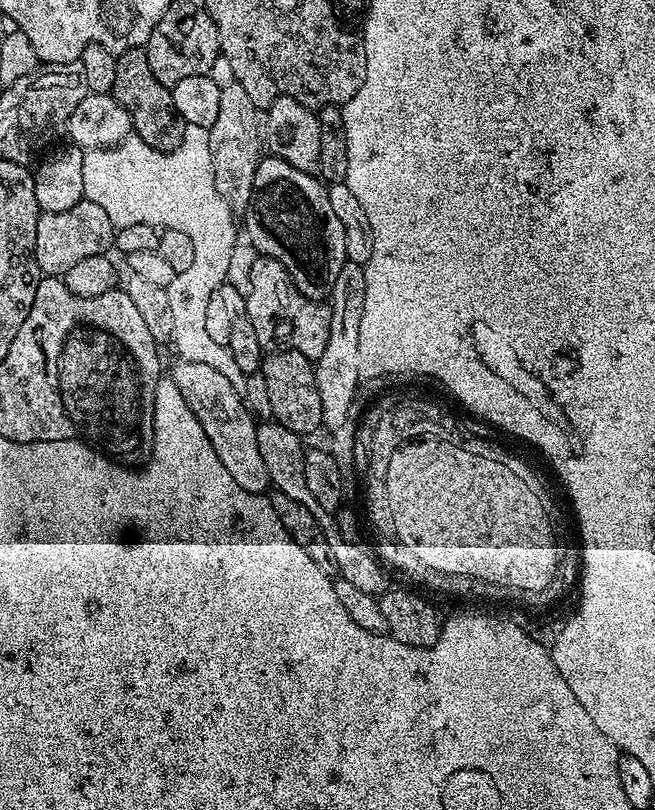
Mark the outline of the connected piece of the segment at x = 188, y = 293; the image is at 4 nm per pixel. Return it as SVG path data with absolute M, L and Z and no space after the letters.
M220 248L220 256L204 256L200 260L200 252L196 252L196 264L190 262L186 270L175 273L172 281L168 283L168 297L170 298L170 319L174 321L174 330L170 341L171 347L176 347L176 356L181 360L190 362L202 362L202 366L212 366L234 386L240 390L244 387L245 372L238 370L238 364L234 358L230 358L230 350L218 346L214 338L210 338L206 330L206 305L210 303L210 294L219 284L225 283L227 267L230 263L230 253Z

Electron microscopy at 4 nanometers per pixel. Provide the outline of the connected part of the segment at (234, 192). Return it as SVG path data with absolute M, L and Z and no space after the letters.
M228 82L221 87L218 118L214 118L208 134L213 182L233 209L243 210L248 207L248 199L252 196L254 170L262 159L262 124L258 119L258 109L254 102L250 102L250 94L246 94L240 84Z

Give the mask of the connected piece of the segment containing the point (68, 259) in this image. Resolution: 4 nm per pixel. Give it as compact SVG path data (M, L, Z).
M82 199L68 210L43 212L36 223L33 261L43 274L62 276L82 258L107 253L115 239L115 225L106 210L96 202Z

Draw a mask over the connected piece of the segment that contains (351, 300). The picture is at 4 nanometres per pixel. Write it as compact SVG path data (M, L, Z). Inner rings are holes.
M348 260L334 281L330 297L330 338L322 358L315 361L318 395L322 397L323 427L340 428L352 412L352 403L356 400L356 383L362 377L358 370L358 326L362 322L362 310L366 306L366 274L364 265Z

